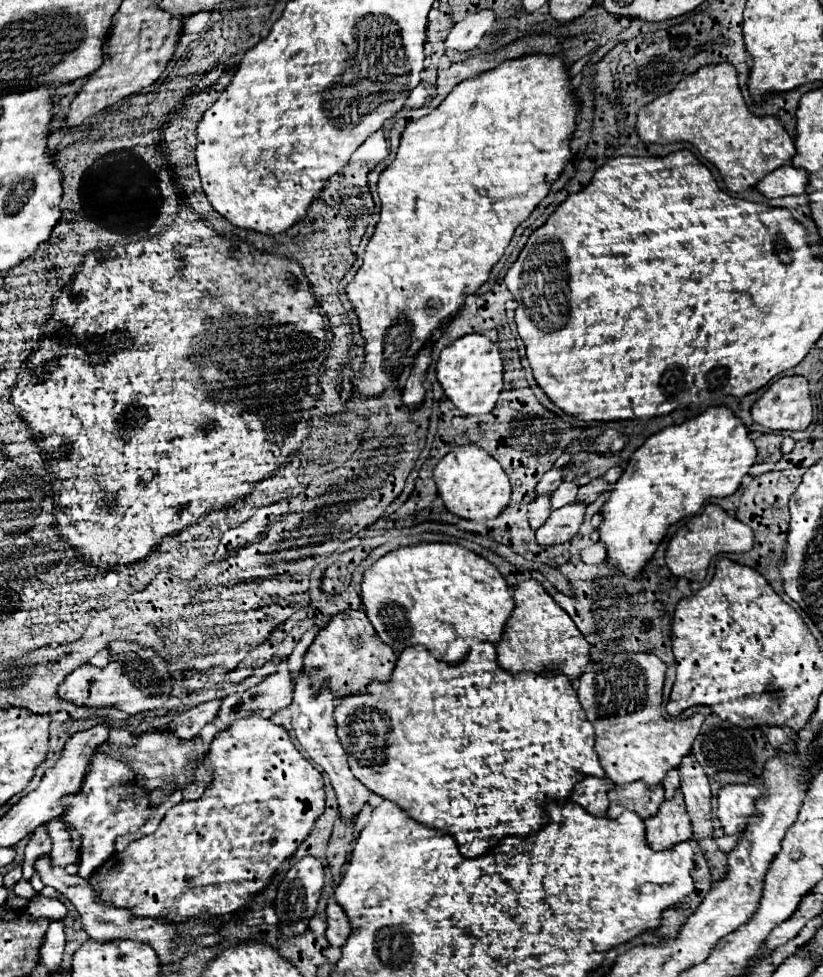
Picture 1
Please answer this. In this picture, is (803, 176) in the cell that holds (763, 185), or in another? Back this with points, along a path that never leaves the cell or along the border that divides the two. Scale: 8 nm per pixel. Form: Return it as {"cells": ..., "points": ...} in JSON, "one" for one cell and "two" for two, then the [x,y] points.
{"cells":"one","points":[[790,180]]}

